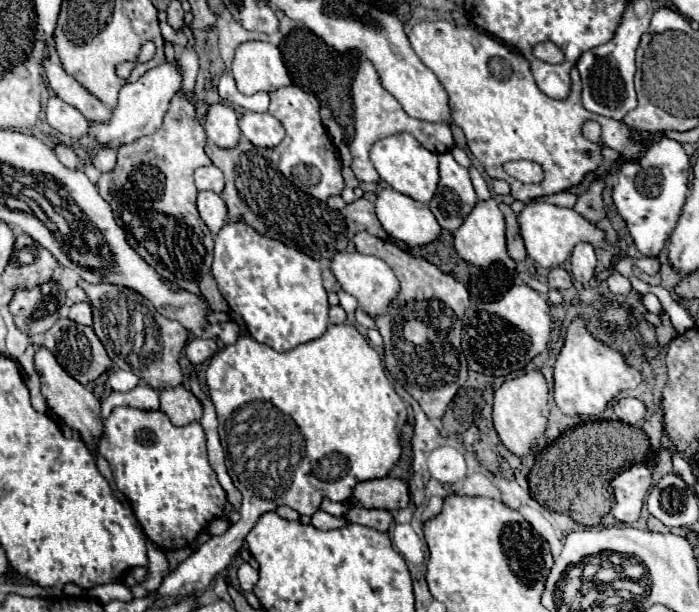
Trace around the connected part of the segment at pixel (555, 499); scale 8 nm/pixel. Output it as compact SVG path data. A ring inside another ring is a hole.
M588 421L570 429L538 453L528 477L530 489L550 511L566 513L580 525L600 525L602 517L614 507L612 479L630 465L648 465L650 453L648 435L642 429L620 421Z

